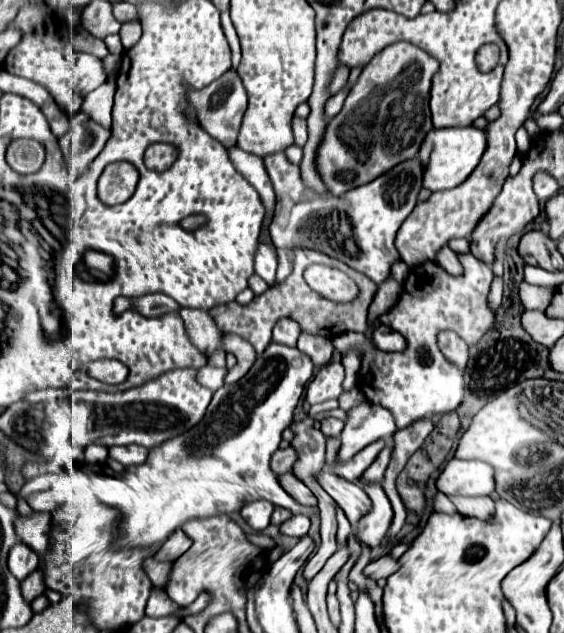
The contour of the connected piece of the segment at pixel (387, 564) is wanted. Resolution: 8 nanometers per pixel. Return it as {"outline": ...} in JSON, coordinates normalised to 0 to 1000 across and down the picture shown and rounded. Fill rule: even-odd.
{"outline":[[[676,878],[676,882],[661,885],[661,888],[654,888],[654,891],[647,894],[644,907],[654,910],[654,913],[672,916],[672,913],[690,913],[690,910],[693,910],[697,904],[704,904],[704,900],[707,900],[707,888],[704,888],[704,885],[697,885],[693,878]]]}

